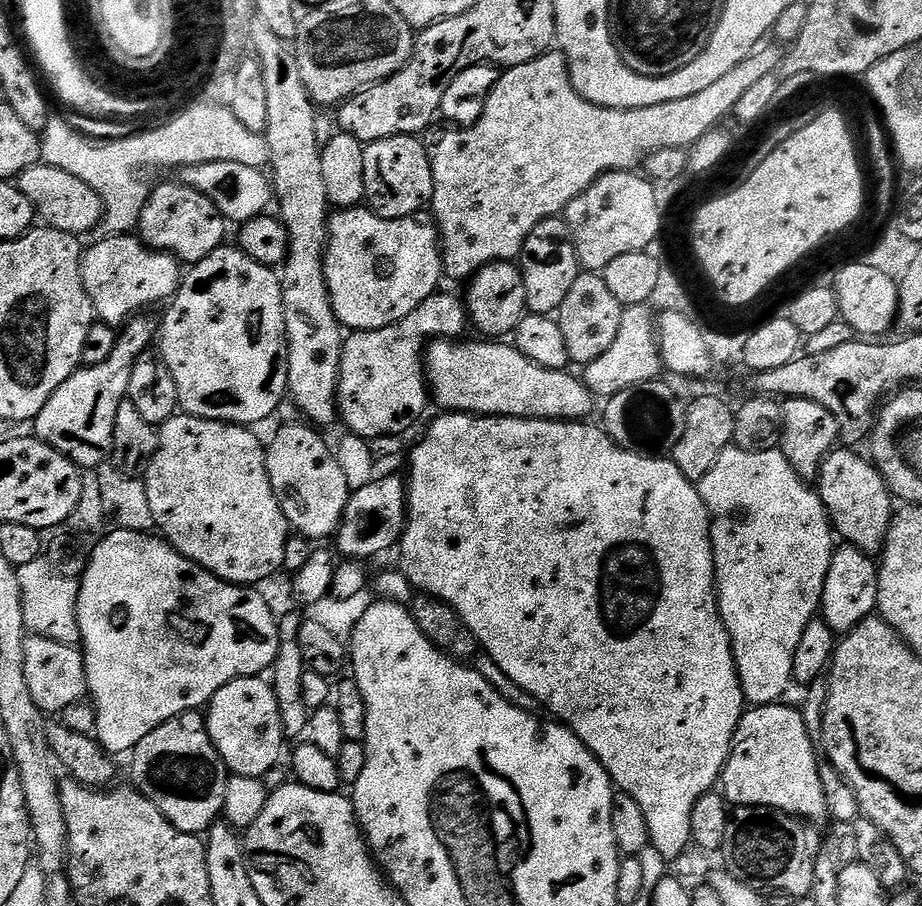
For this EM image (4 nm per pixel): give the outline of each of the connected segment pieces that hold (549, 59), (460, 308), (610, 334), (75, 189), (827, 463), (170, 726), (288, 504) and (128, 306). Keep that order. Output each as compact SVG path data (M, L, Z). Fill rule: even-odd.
M761 46L752 55L747 56L741 64L734 66L734 70L730 70L730 74L718 78L718 82L710 82L710 86L706 86L706 90L682 98L679 102L668 102L662 106L648 106L642 110L632 110L630 112L615 111L612 108L598 108L580 99L572 89L572 85L568 83L568 65L564 57L555 51L549 50L543 56L534 58L522 66L514 66L507 69L497 79L494 90L488 95L488 101L482 110L482 118L478 118L478 122L474 122L472 128L448 130L452 132L446 133L433 148L432 145L430 148L432 177L434 178L430 209L432 208L433 214L431 213L431 215L434 217L434 223L440 237L440 260L444 264L444 276L447 279L463 280L464 282L475 276L481 268L486 267L488 264L500 261L515 261L519 257L526 238L530 238L534 226L559 217L567 209L568 205L574 202L574 198L582 195L599 176L605 176L607 172L626 172L635 169L637 166L643 165L648 156L654 155L660 150L688 150L704 134L724 122L722 120L726 119L727 116L731 117L735 113L738 102L742 102L744 95L749 90L754 90L754 86L758 86L764 80L769 79L777 71L777 68L778 56L775 56L767 46Z
M437 294L426 298L418 310L406 314L396 324L386 326L382 330L369 332L352 332L343 341L340 350L340 377L336 387L336 410L339 423L348 427L347 431L364 441L375 442L383 436L400 436L407 428L416 424L416 419L427 410L430 405L430 389L426 383L424 361L422 359L429 343L441 338L460 338L464 327L469 327L469 316L465 305L452 296Z
M581 271L580 277L570 286L570 294L556 313L556 321L566 340L569 361L587 366L610 348L620 328L623 309L606 286L603 275Z
M37 166L28 168L18 177L20 193L28 199L33 213L40 216L47 227L77 238L83 232L99 229L104 218L104 204L90 186L57 168Z
M833 450L829 452L828 457L820 464L818 473L818 491L820 501L824 503L824 509L828 511L828 519L834 529L835 535L840 536L845 545L857 548L860 552L876 554L883 549L884 540L888 537L888 527L892 524L894 515L893 497L890 495L884 480L880 477L880 472L867 459L855 456L856 452L852 450Z
M199 711L167 720L132 749L131 787L144 796L180 832L207 833L221 819L229 777L216 753L205 717Z
M307 423L288 424L266 444L266 466L270 486L289 525L309 542L335 537L350 495L345 475L336 461L333 449L321 433Z
M135 235L110 236L97 239L92 249L85 251L80 257L80 278L82 286L90 302L92 311L103 323L113 326L123 326L133 319L143 308L152 308L155 304L163 305L171 301L180 288L182 265L175 257L163 252L153 252L144 247Z

